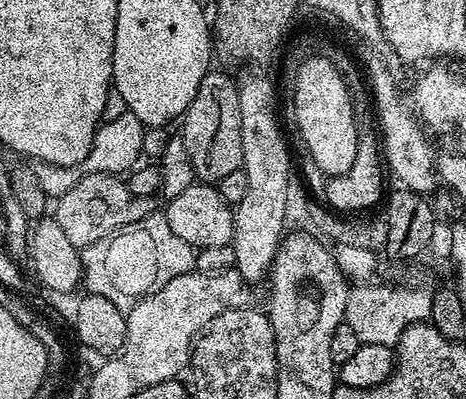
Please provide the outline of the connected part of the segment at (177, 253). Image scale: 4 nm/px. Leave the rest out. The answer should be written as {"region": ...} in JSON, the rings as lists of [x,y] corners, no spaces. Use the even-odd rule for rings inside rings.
{"region":[[[153,214],[142,218],[142,222],[134,222],[130,226],[121,228],[112,233],[111,236],[106,240],[99,240],[96,244],[92,245],[91,248],[87,249],[83,253],[83,277],[82,284],[88,292],[94,294],[102,294],[102,298],[110,298],[117,302],[124,302],[124,294],[130,294],[130,302],[136,301],[136,292],[126,292],[122,290],[114,276],[112,276],[112,246],[116,240],[120,238],[128,238],[136,234],[136,256],[140,252],[140,270],[144,270],[144,266],[148,262],[154,260],[154,252],[152,252],[152,246],[156,248],[156,276],[150,284],[150,291],[156,292],[162,286],[166,286],[166,282],[170,282],[170,278],[178,278],[178,274],[186,274],[187,272],[193,271],[197,267],[196,256],[198,256],[197,249],[189,246],[186,242],[182,242],[182,238],[178,238],[178,234],[174,234],[174,230],[170,230],[170,222],[168,221],[167,215],[164,214]],[[86,286],[86,287],[85,287]]]}

